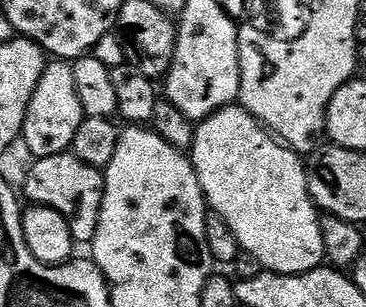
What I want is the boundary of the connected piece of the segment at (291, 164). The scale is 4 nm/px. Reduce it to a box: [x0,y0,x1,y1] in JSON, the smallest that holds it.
[189,104,325,275]

